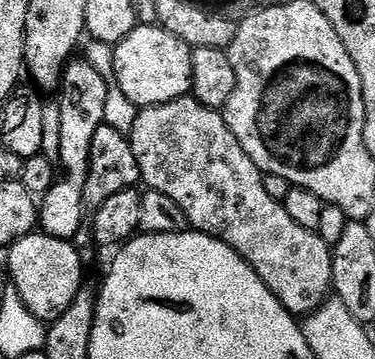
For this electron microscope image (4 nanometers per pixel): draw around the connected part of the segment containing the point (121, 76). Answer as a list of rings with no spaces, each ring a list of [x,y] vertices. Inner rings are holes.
[[[136,25],[125,40],[113,47],[115,54],[114,85],[121,88],[129,96],[129,100],[137,108],[160,106],[178,98],[186,98],[191,94],[191,77],[193,76],[192,47],[185,44],[173,32],[164,26]]]

